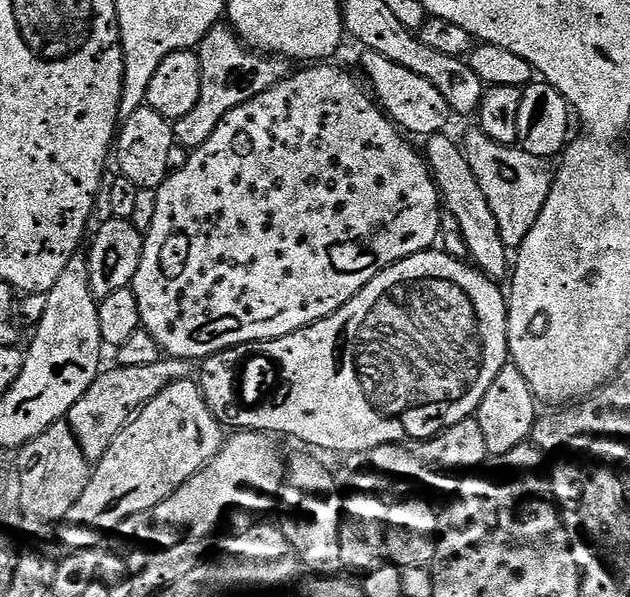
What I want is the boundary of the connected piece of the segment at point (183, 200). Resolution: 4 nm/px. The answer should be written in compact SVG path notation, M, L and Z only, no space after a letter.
M311 64L299 68L296 74L295 71L288 73L276 86L269 88L269 92L261 92L261 96L253 96L253 100L233 108L219 121L217 128L213 128L205 144L190 151L188 158L191 159L180 170L172 169L155 191L157 212L153 215L153 224L145 231L141 264L130 289L137 296L142 329L157 340L164 355L202 360L235 346L289 336L314 322L325 320L349 304L349 300L353 300L353 296L357 296L357 292L361 292L361 288L365 288L365 284L387 266L422 250L430 250L440 241L441 199L424 155L406 142L408 139L376 105L370 93L367 95L345 71L331 65L335 64Z

